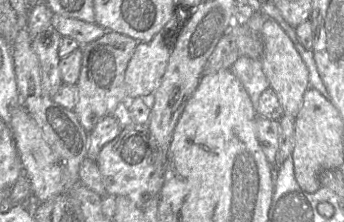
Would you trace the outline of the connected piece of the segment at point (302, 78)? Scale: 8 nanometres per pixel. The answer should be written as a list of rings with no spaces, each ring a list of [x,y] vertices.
[[[269,18],[264,20],[260,36],[263,41],[262,70],[270,88],[279,99],[283,113],[296,117],[302,105],[304,94],[310,87],[309,71],[293,42],[275,20]]]

